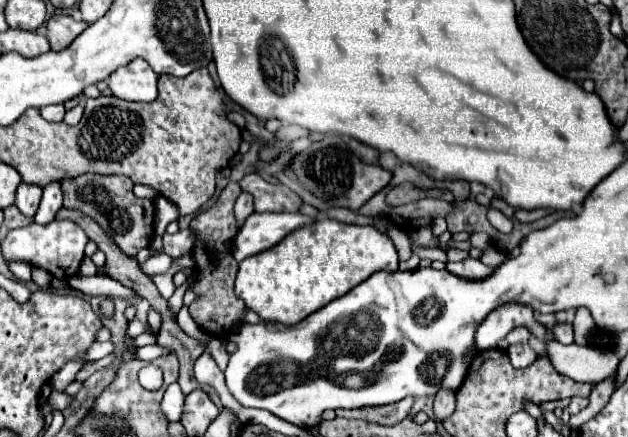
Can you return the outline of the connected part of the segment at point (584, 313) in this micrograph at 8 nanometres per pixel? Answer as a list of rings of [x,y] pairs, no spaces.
[[[578,307],[576,309],[576,319],[573,321],[574,341],[578,345],[588,345],[590,339],[590,331],[594,331],[596,323],[590,315],[590,311],[586,307]]]

